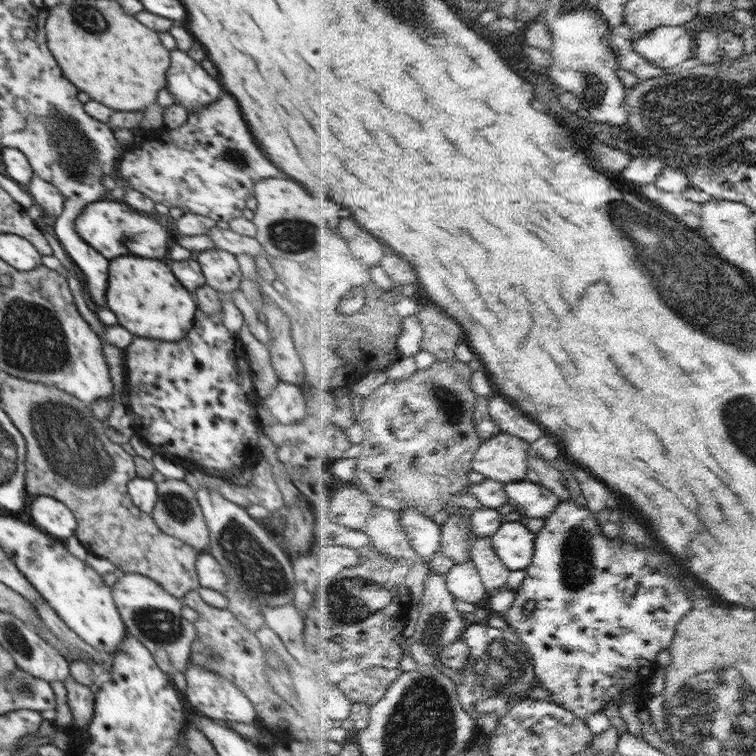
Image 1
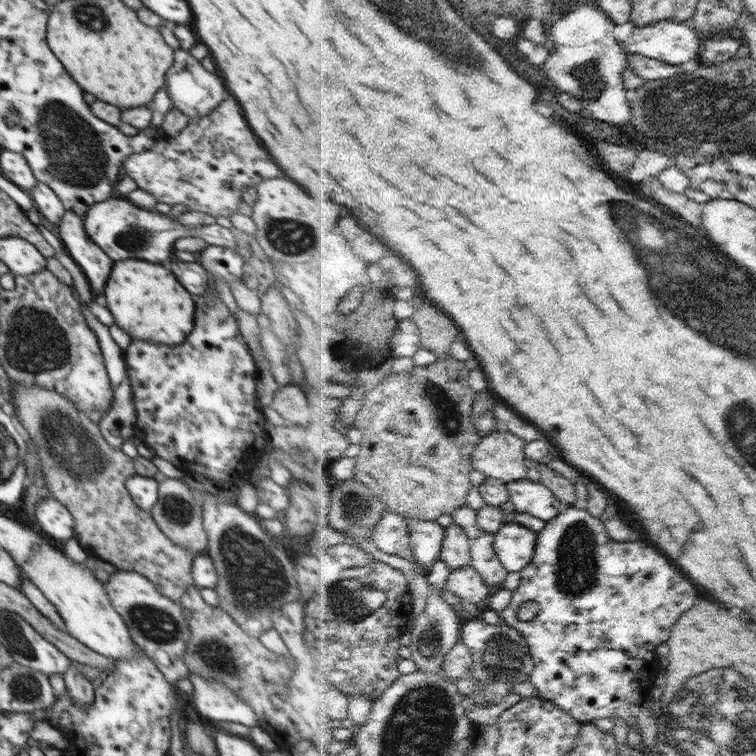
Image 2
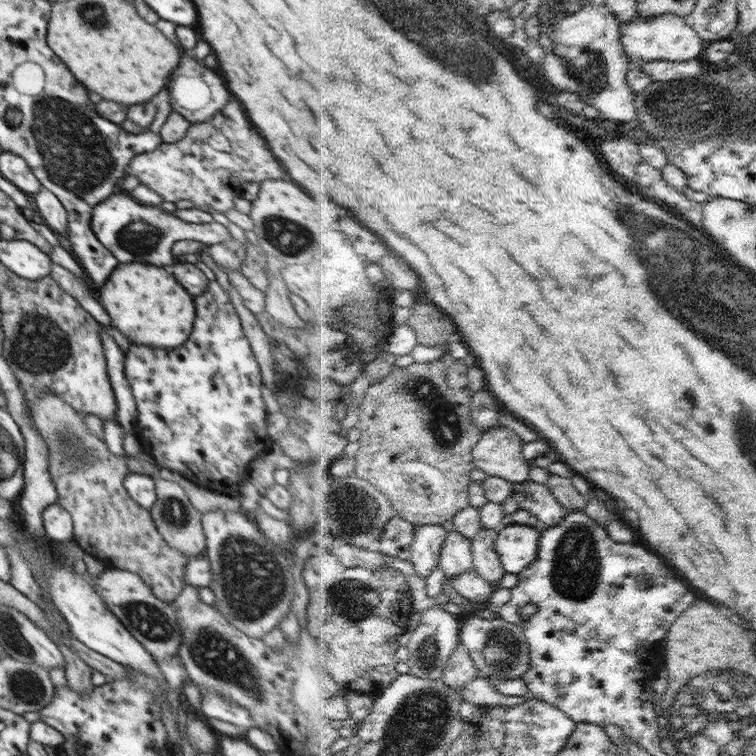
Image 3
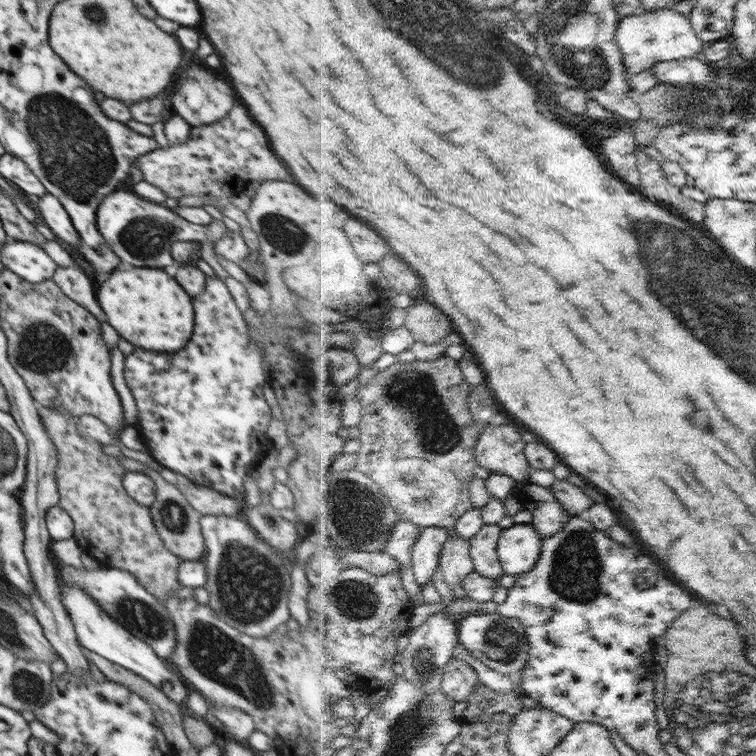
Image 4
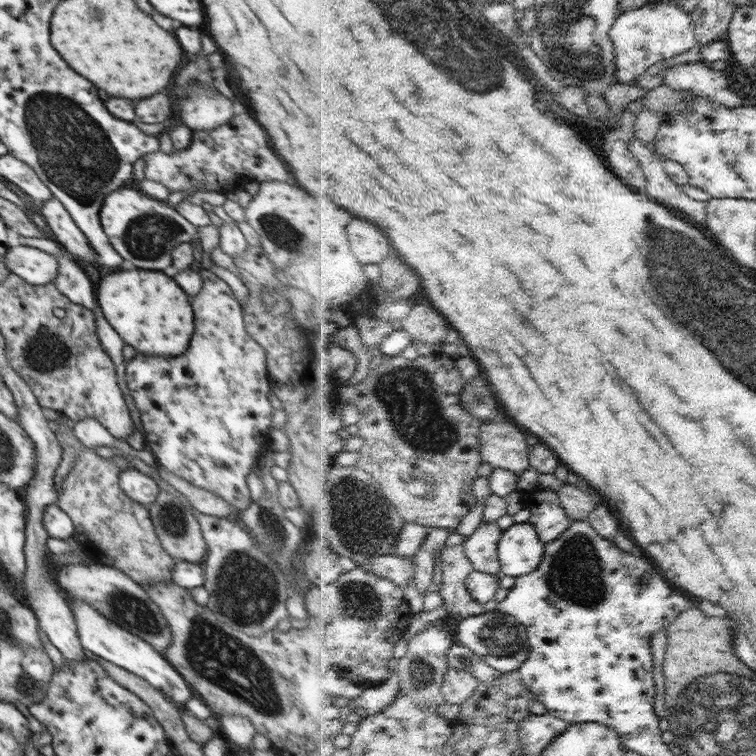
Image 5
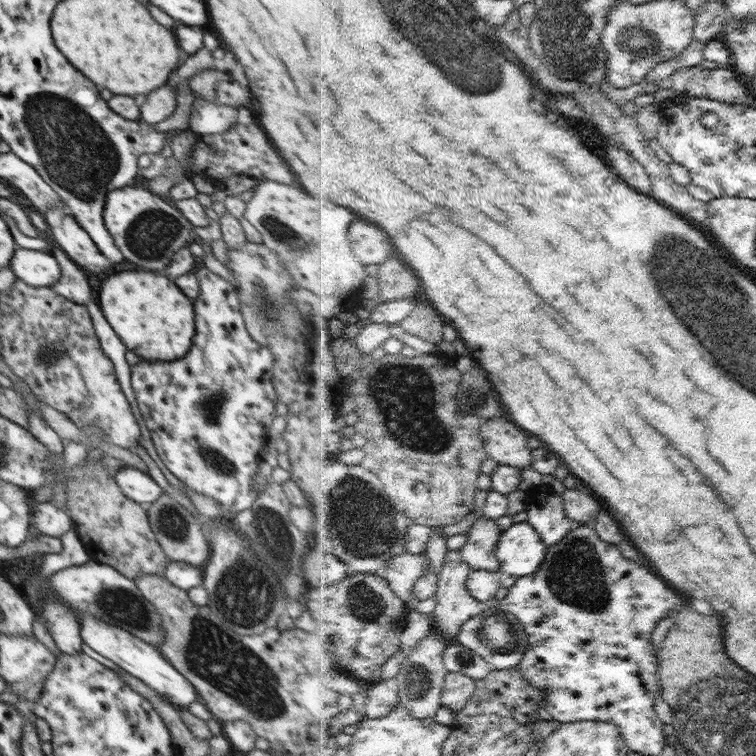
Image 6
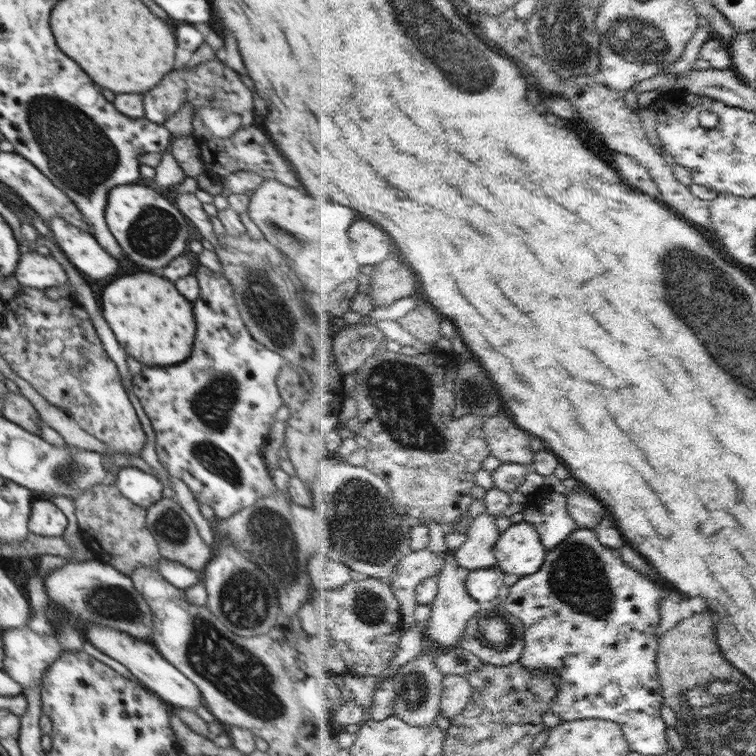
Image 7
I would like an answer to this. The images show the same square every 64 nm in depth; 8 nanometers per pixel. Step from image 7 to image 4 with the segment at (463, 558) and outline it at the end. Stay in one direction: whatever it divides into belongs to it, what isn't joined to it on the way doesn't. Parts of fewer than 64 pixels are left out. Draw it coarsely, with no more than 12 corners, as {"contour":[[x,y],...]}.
{"contour":[[487,524],[471,539],[477,571],[498,580],[503,528]]}

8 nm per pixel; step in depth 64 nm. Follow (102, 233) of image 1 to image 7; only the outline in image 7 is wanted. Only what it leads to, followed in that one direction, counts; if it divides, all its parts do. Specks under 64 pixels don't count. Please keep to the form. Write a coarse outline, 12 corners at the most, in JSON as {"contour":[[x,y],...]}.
{"contour":[[145,185],[108,193],[105,221],[130,260],[165,267],[192,226]]}

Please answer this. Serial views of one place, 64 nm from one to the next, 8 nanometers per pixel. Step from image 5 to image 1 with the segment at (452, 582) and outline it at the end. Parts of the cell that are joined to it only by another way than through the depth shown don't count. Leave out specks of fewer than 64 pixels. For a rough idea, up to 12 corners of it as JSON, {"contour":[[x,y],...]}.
{"contour":[[472,510],[443,525],[443,551],[457,564],[473,558]]}

